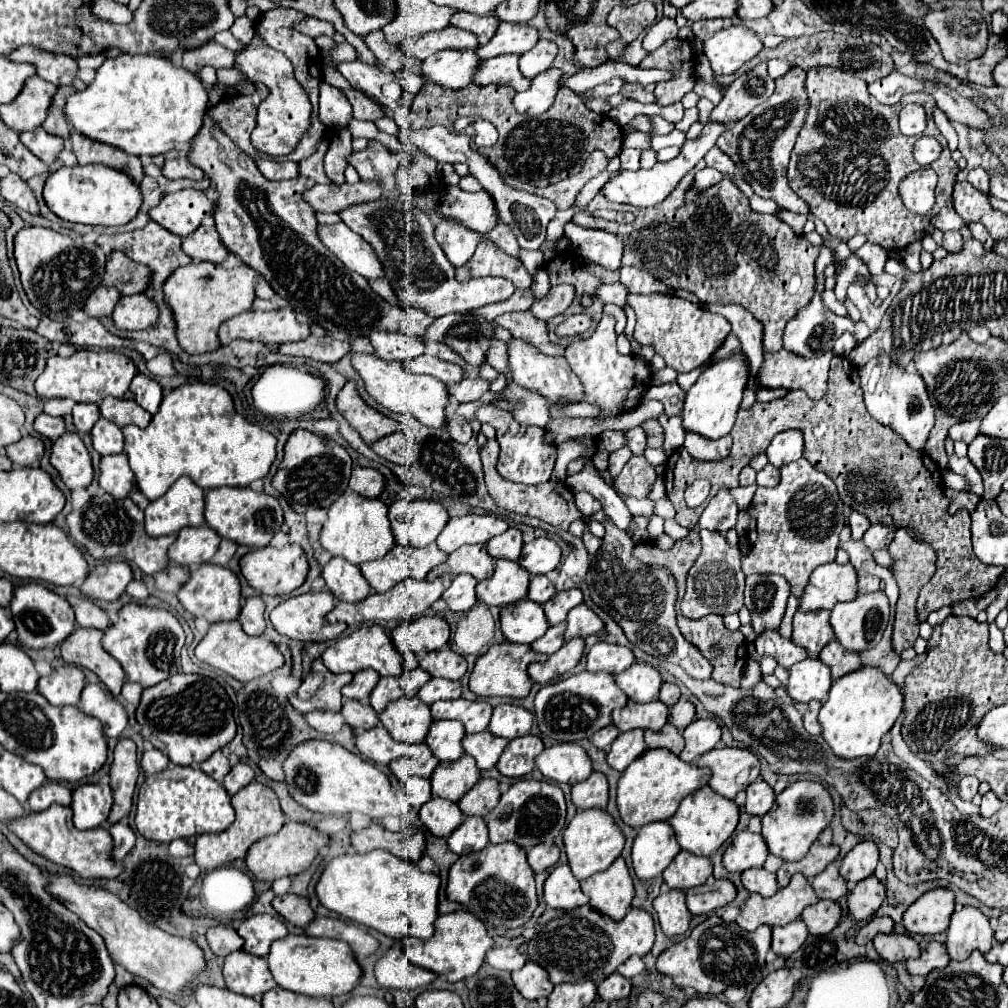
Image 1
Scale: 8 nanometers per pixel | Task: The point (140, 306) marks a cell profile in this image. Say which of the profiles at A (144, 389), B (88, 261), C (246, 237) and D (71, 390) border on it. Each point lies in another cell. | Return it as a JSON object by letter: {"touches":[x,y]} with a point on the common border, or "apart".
{"A":"apart","B":"apart","C":"apart","D":"apart"}

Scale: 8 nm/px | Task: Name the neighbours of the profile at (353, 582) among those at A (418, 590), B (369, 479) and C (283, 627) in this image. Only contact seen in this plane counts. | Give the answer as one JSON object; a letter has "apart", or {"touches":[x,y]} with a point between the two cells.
{"A":{"touches":[353,602]},"B":"apart","C":{"touches":[332,593]}}

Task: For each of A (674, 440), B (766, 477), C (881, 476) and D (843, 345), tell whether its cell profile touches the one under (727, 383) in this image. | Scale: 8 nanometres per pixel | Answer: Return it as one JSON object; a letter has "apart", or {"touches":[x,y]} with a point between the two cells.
{"A":{"touches":[681,424]},"B":"apart","C":{"touches":[734,421]},"D":"apart"}

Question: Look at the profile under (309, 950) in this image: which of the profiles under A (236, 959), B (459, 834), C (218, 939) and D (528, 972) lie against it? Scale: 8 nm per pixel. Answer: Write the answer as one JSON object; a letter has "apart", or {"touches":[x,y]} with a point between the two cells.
{"A":{"touches":[271,972]},"B":"apart","C":"apart","D":"apart"}

